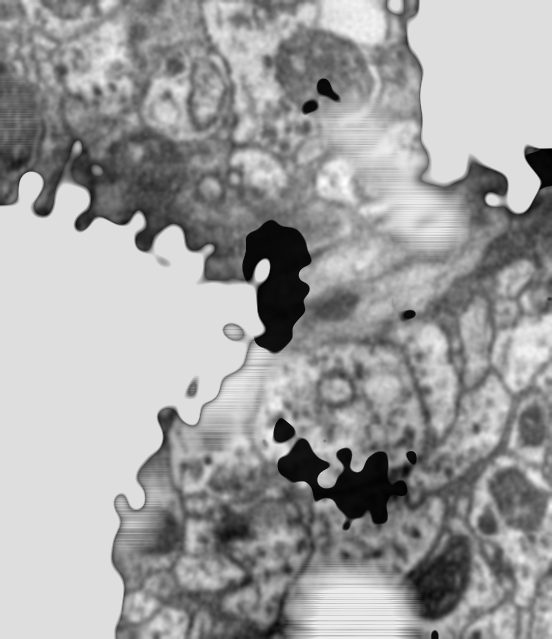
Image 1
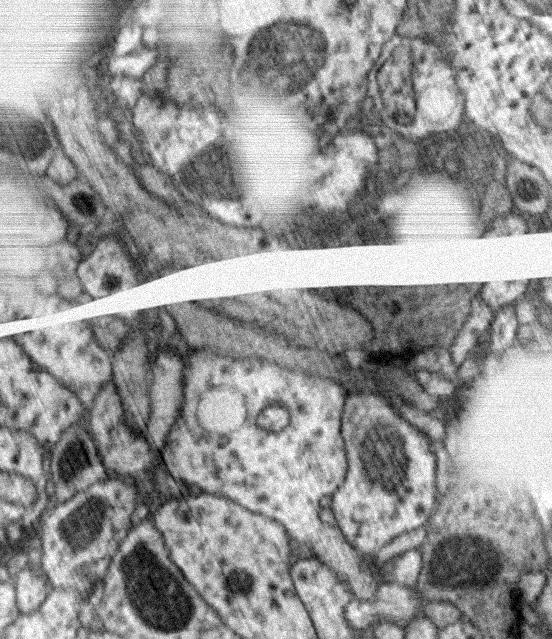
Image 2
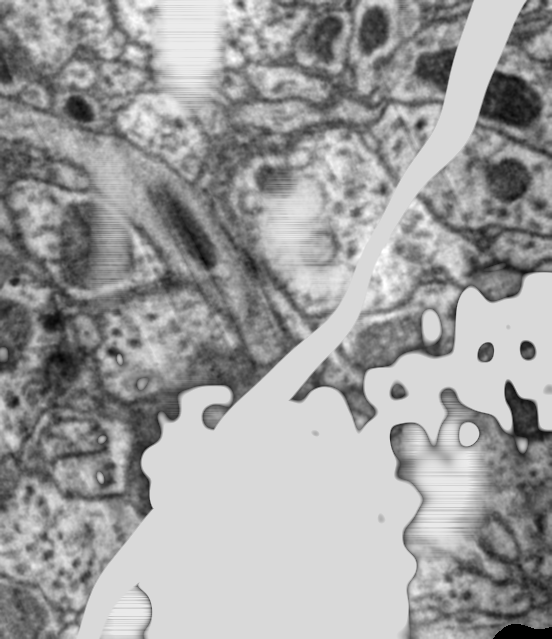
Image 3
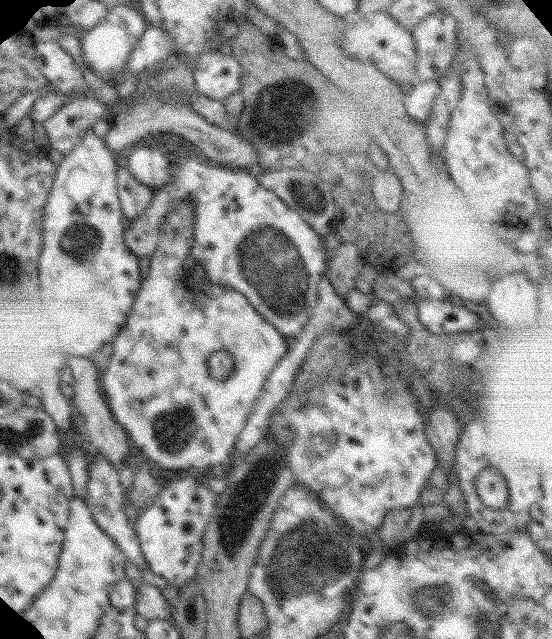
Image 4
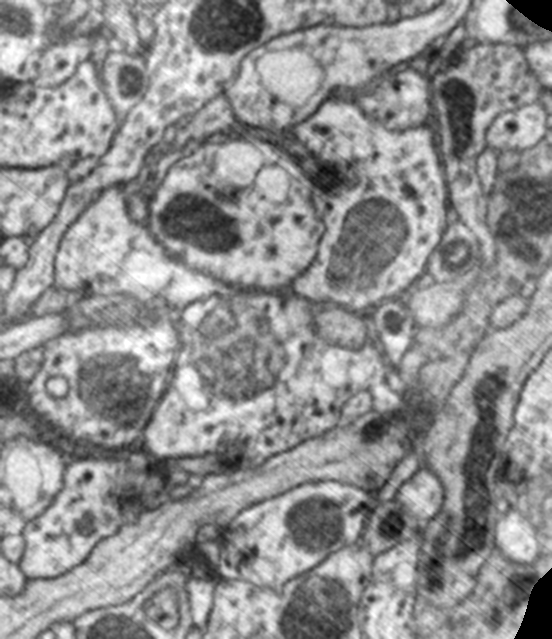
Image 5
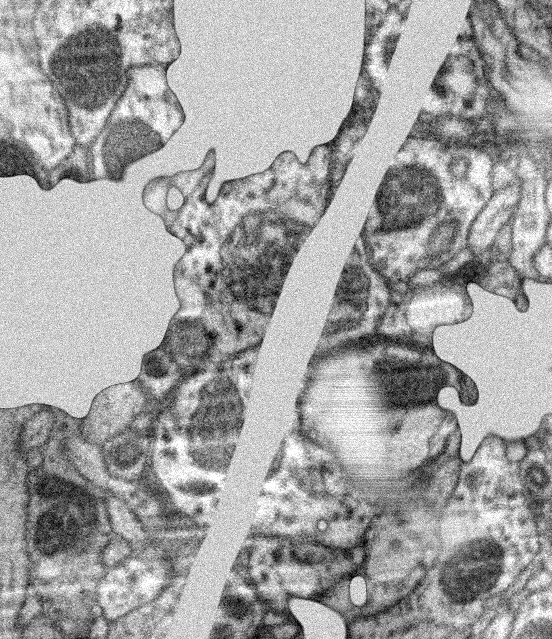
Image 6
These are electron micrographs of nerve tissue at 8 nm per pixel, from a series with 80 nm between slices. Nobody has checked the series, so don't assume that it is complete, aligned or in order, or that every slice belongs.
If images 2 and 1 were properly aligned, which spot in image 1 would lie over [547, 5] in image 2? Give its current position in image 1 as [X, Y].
[58, 9]

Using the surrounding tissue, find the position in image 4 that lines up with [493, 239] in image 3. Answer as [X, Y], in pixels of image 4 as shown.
[139, 229]

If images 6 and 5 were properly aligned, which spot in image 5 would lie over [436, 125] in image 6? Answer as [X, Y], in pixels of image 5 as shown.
[60, 437]

